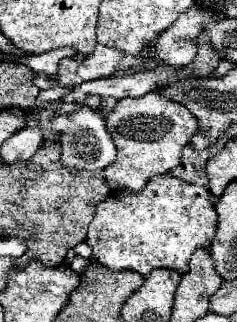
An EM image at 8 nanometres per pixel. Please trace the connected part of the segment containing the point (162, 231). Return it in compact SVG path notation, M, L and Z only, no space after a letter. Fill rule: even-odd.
M166 173L150 179L138 195L116 191L100 201L88 225L86 243L92 247L94 259L108 269L130 269L146 277L156 267L186 273L190 255L198 247L208 249L214 231L216 209L208 189Z

